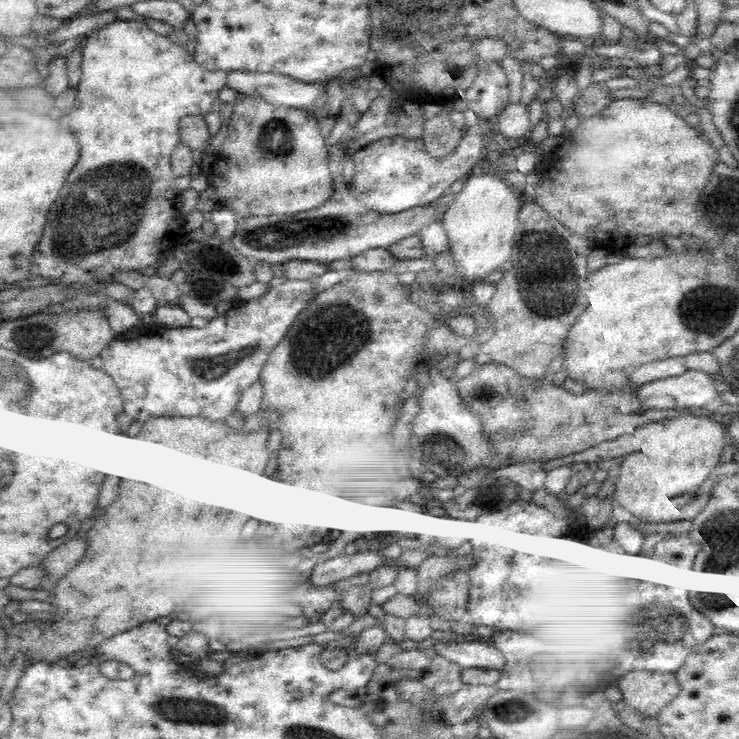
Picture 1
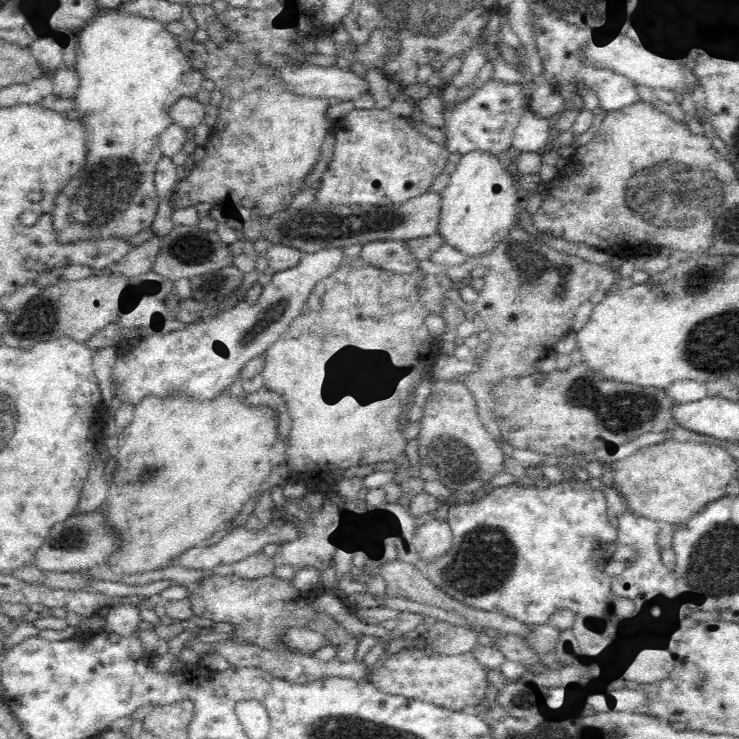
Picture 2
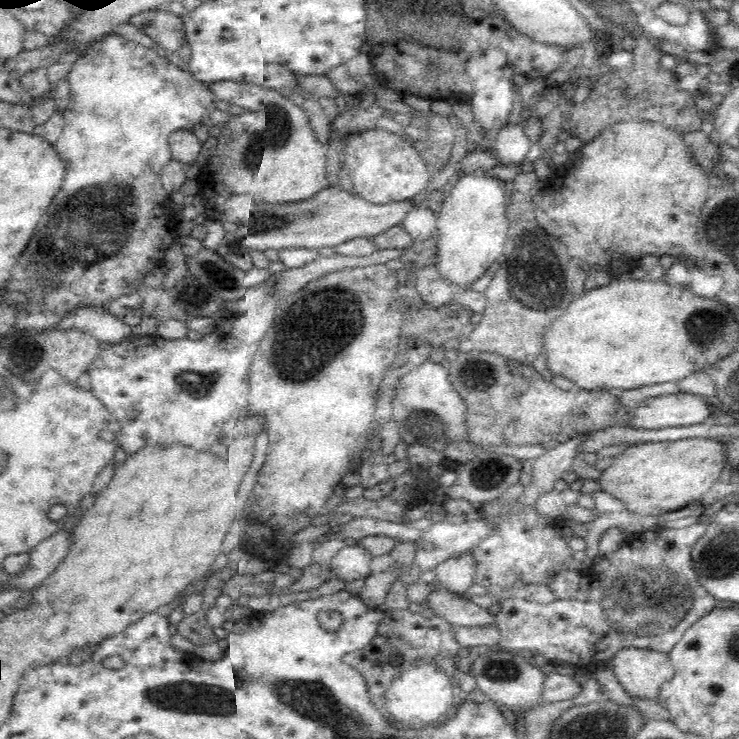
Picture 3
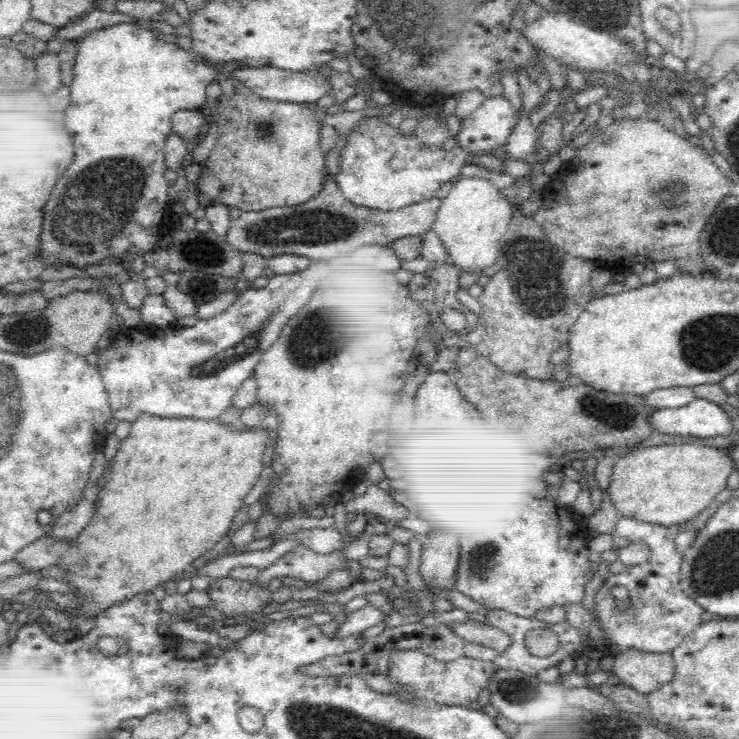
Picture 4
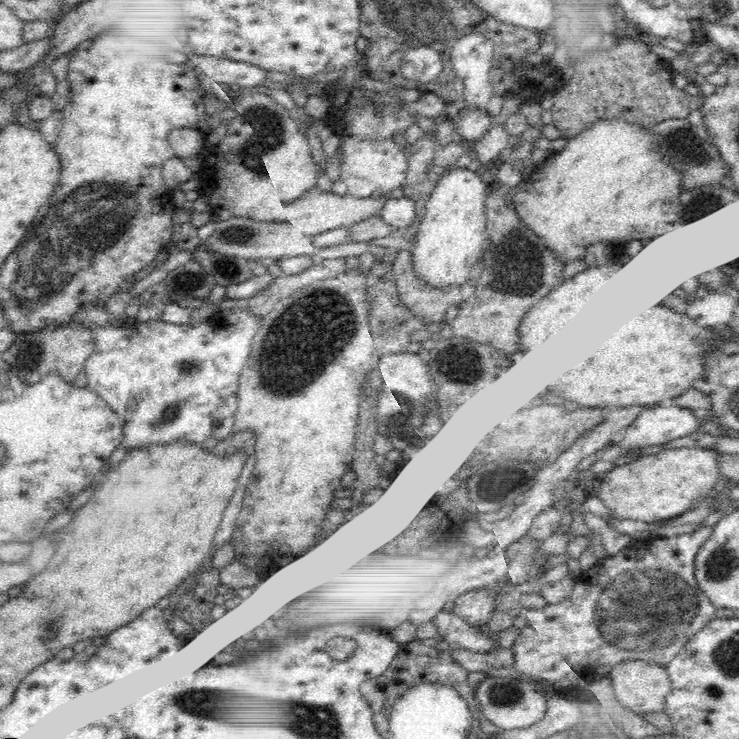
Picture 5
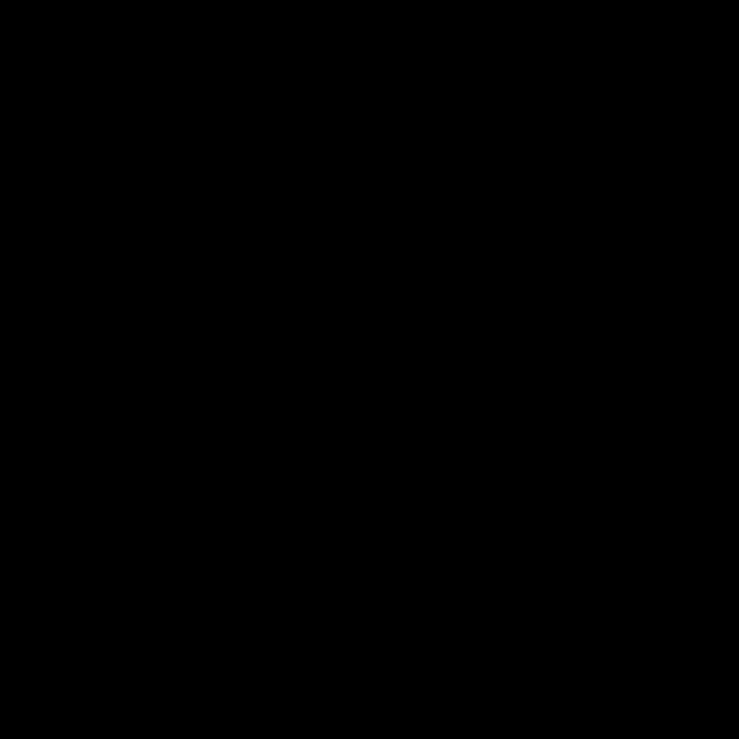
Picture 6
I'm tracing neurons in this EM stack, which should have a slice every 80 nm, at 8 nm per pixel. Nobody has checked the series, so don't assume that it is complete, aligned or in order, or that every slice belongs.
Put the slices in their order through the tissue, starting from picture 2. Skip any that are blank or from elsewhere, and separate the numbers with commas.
2, 4, 1, 3, 5

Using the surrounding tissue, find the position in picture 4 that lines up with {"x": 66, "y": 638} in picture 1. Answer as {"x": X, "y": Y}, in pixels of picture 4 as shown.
{"x": 62, "y": 617}

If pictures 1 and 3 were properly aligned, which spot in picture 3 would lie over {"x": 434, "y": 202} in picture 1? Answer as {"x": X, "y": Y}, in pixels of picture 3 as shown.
{"x": 425, "y": 193}

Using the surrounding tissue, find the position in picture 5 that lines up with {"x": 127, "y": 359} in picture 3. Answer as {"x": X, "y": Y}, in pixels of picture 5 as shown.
{"x": 126, "y": 347}

